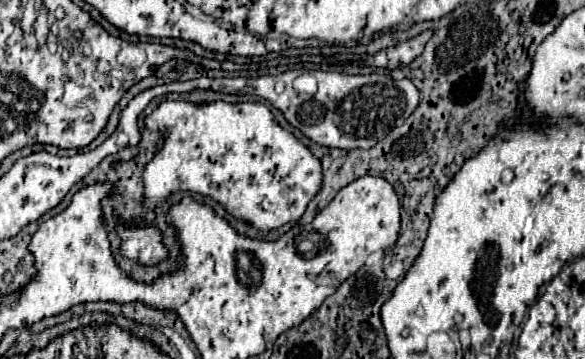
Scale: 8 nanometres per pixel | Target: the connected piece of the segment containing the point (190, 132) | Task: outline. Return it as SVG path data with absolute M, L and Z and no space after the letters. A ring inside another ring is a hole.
M165 99L143 123L149 131L159 131L163 135L159 151L143 169L143 203L149 211L159 207L171 193L195 191L223 205L235 219L251 223L259 231L271 231L289 221L297 221L305 213L307 203L321 189L323 169L319 157L315 157L293 133L285 131L263 103L191 103Z

